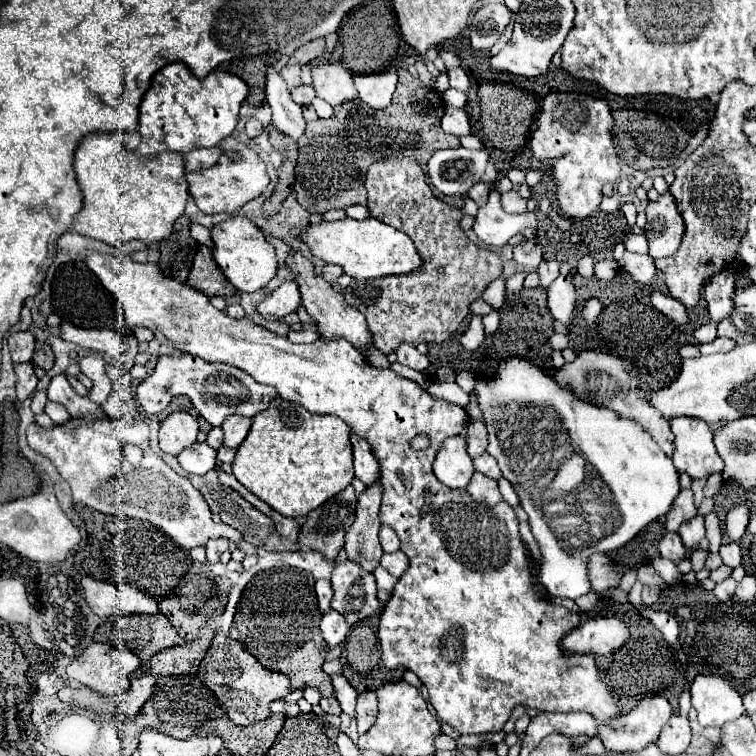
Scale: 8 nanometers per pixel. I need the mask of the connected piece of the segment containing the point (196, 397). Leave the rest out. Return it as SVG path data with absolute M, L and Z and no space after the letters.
M183 354L179 358L161 356L155 366L155 372L137 386L137 400L147 414L159 414L161 410L167 408L173 396L177 396L177 394L189 396L193 406L197 408L197 412L211 426L221 426L223 420L231 414L241 414L241 416L253 418L261 410L267 410L271 400L277 398L277 390L273 386L255 382L247 372L243 372L235 366L211 364L211 362L205 362L191 354Z

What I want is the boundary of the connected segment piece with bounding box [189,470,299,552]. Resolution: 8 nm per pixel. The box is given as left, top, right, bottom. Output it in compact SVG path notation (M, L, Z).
M211 470L211 472L207 472L205 476L189 476L189 480L191 480L193 486L203 494L203 498L205 498L205 502L209 504L211 512L213 512L213 514L219 514L219 518L221 518L225 524L229 524L229 526L233 526L235 530L239 530L247 542L251 542L251 544L255 544L255 546L259 546L259 548L265 548L265 550L275 550L275 552L299 550L299 544L297 544L297 542L291 542L291 540L287 540L287 538L285 538L285 542L283 542L281 534L275 530L273 520L271 520L269 516L265 516L263 512L259 512L257 508L253 508L253 506L251 506L241 494L237 494L235 490L223 486L223 484L217 480L217 470Z

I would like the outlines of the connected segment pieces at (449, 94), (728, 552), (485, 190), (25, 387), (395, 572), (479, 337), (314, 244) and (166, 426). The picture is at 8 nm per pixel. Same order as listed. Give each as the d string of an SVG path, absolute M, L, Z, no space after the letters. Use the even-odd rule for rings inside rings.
M449 88L449 90L445 90L445 92L443 92L443 102L445 102L447 106L463 108L467 102L466 92L459 92L459 90L453 90L453 88Z
M732 542L730 544L723 544L719 553L725 565L731 568L736 568L741 565L742 555L738 543Z
M477 182L477 184L469 190L469 198L473 198L473 200L477 202L477 206L485 206L489 192L491 192L491 188L489 188L485 182Z
M23 362L23 364L15 364L15 374L17 374L17 402L23 402L27 396L33 394L35 386L37 386L37 376L33 372L33 364L31 362Z
M393 552L393 554L383 554L381 558L381 566L395 578L401 578L407 568L409 568L409 560L403 552Z
M473 314L469 328L461 334L461 346L463 348L471 348L471 350L475 348L477 350L483 340L485 340L485 328L483 328L481 316L479 314Z
M345 218L337 222L321 222L317 226L311 224L303 234L303 242L311 248L313 256L329 264L339 264L351 278L367 280L385 276L403 276L421 268L421 254L417 254L413 240L407 234L375 218L367 218L361 222Z
M187 412L169 414L159 428L159 448L167 454L177 456L181 450L197 440L197 420Z

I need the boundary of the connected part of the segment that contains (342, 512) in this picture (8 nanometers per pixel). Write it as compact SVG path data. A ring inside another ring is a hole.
M353 486L329 498L323 506L307 514L299 532L299 544L319 552L327 562L335 562L339 550L345 546L345 534L355 518L357 498Z

